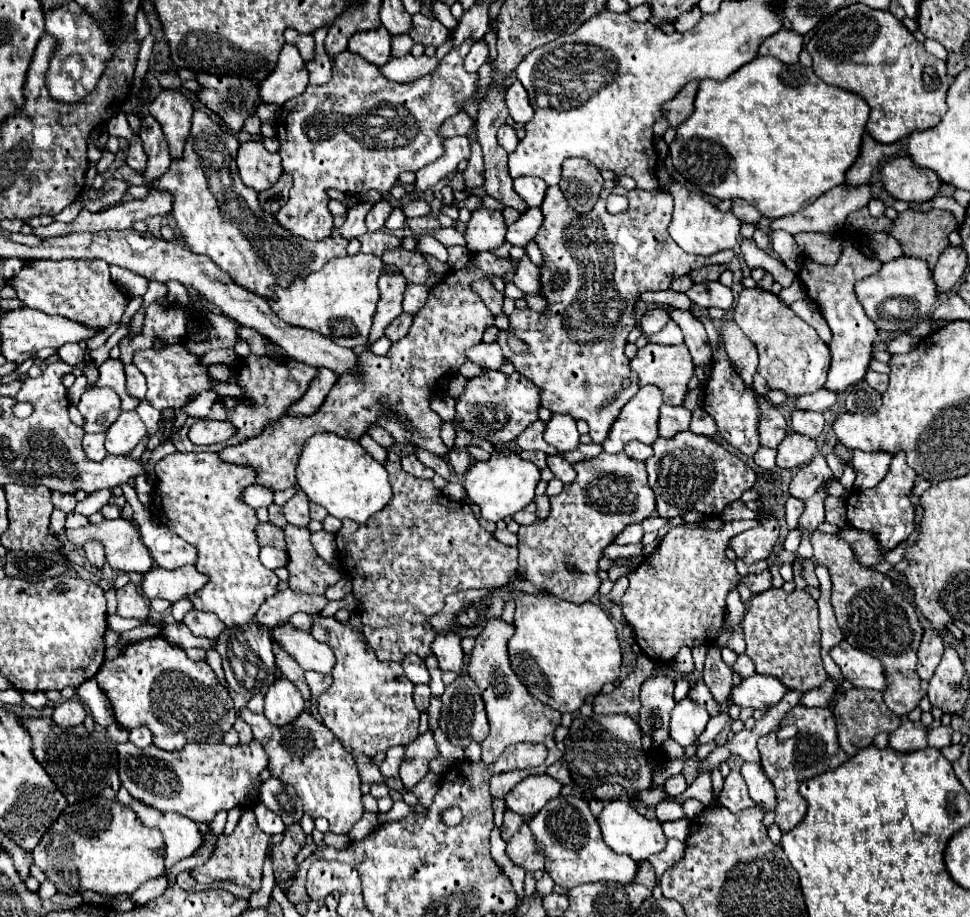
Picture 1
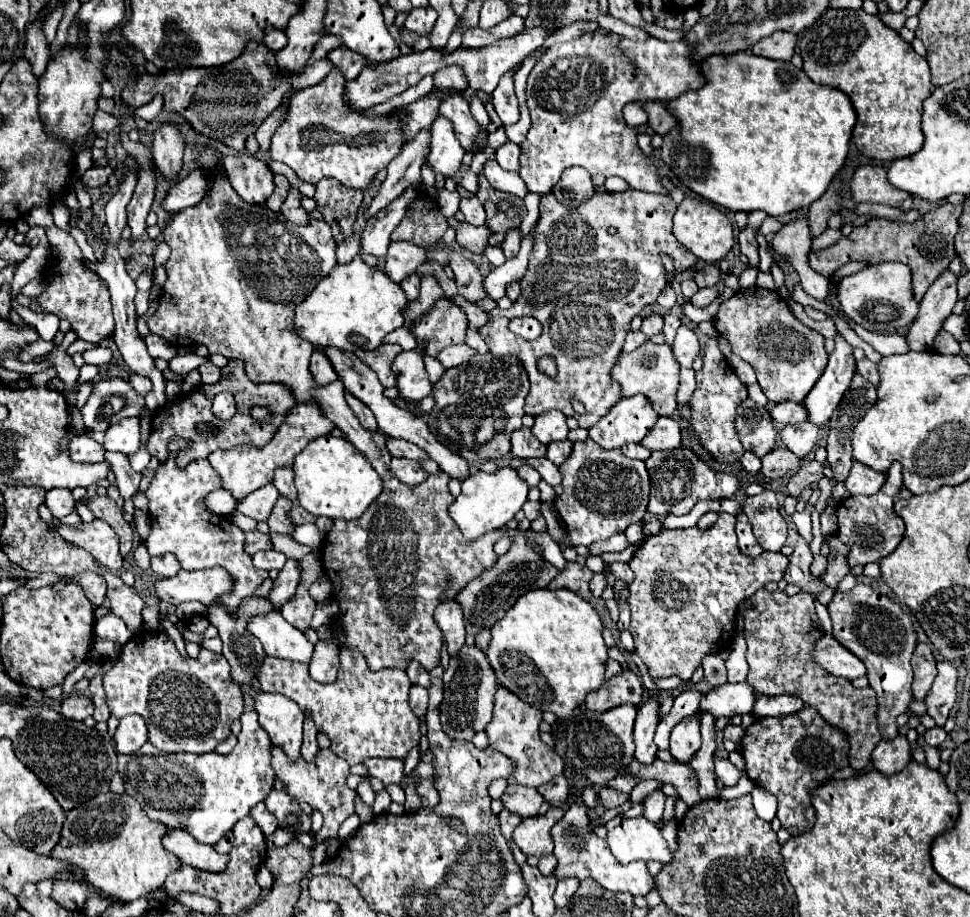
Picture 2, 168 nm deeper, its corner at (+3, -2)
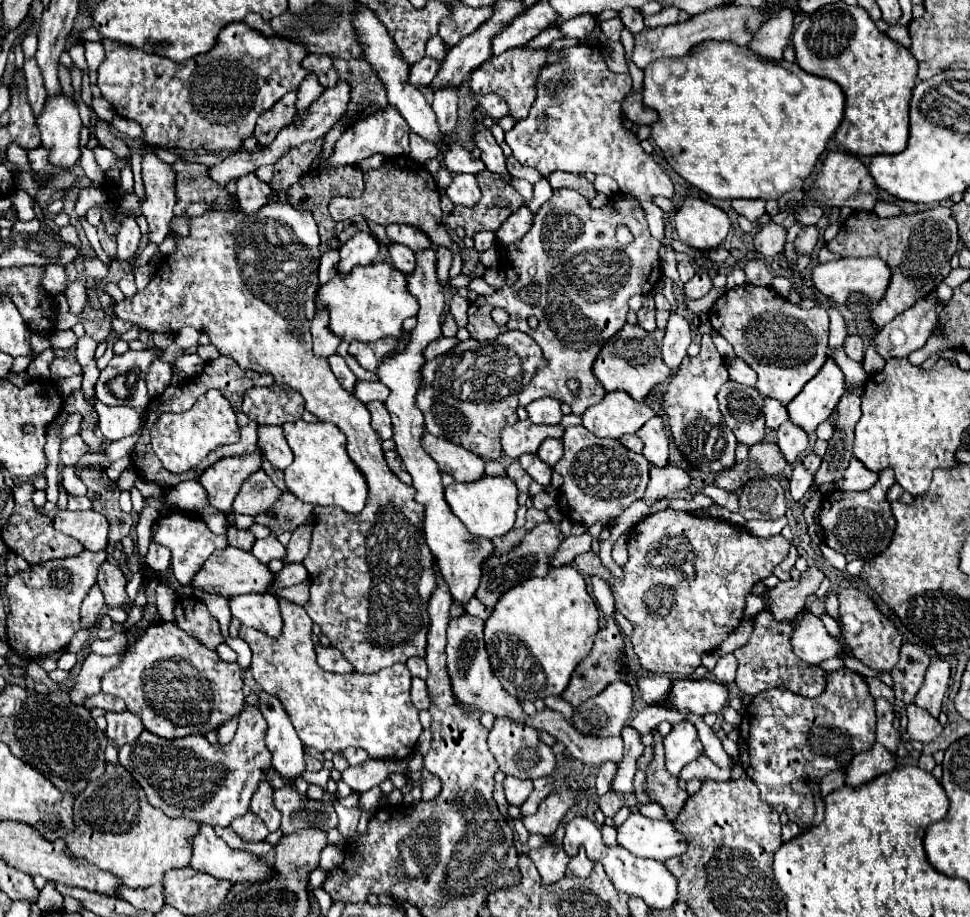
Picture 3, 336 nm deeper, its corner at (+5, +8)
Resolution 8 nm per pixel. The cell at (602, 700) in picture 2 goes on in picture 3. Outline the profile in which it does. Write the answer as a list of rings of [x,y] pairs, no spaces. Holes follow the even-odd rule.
[[[605,616],[605,618],[607,618],[607,626],[597,632],[595,646],[591,648],[591,656],[587,656],[587,660],[583,660],[583,664],[579,664],[579,668],[575,670],[575,676],[571,676],[571,684],[567,686],[567,692],[563,692],[563,696],[561,696],[573,708],[579,708],[585,700],[597,696],[601,690],[605,690],[615,680],[627,682],[627,676],[621,674],[621,666],[619,666],[621,650],[623,650],[623,636],[619,632],[619,626],[615,624],[613,616]]]

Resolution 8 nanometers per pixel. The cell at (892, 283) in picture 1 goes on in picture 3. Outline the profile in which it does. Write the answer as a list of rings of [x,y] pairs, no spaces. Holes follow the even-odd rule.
[[[841,258],[827,264],[817,264],[811,272],[811,282],[817,292],[821,292],[825,298],[839,306],[847,306],[857,320],[857,330],[863,336],[871,336],[871,324],[869,324],[869,312],[879,304],[883,298],[887,284],[889,284],[891,272],[887,264],[879,258]]]

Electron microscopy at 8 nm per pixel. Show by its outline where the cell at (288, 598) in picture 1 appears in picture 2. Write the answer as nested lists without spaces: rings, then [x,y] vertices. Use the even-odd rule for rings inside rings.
[[[287,560],[287,564],[281,568],[277,580],[273,582],[273,590],[267,596],[267,600],[273,604],[275,610],[281,610],[281,606],[285,606],[285,602],[289,602],[289,598],[293,598],[297,584],[299,584],[297,560]]]

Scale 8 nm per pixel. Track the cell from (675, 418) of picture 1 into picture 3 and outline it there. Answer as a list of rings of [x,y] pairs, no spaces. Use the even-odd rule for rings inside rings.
[[[659,416],[651,418],[649,422],[645,422],[637,436],[643,440],[645,448],[643,448],[643,456],[649,460],[649,464],[663,468],[669,460],[669,438],[663,426],[663,420]]]

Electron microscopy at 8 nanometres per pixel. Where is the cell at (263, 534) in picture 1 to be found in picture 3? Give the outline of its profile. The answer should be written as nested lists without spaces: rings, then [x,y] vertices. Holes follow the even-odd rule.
[[[229,526],[229,530],[227,530],[227,542],[229,542],[229,546],[235,546],[235,548],[251,552],[255,536],[249,530],[237,530],[237,528]]]

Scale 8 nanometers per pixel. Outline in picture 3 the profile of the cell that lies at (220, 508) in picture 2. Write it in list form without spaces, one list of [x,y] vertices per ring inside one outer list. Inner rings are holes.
[[[183,480],[165,492],[165,502],[171,508],[177,508],[177,510],[191,514],[193,510],[207,508],[207,494],[197,484],[197,480]]]

